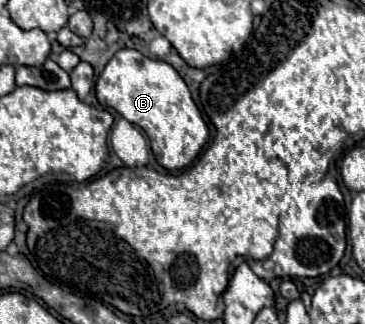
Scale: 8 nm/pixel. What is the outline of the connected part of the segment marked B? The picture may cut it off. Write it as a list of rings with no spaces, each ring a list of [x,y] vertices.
[[[121,49],[101,71],[95,91],[103,107],[115,109],[121,117],[147,133],[157,163],[169,171],[191,165],[209,139],[209,129],[201,119],[185,81],[165,61],[149,59],[135,49]]]

